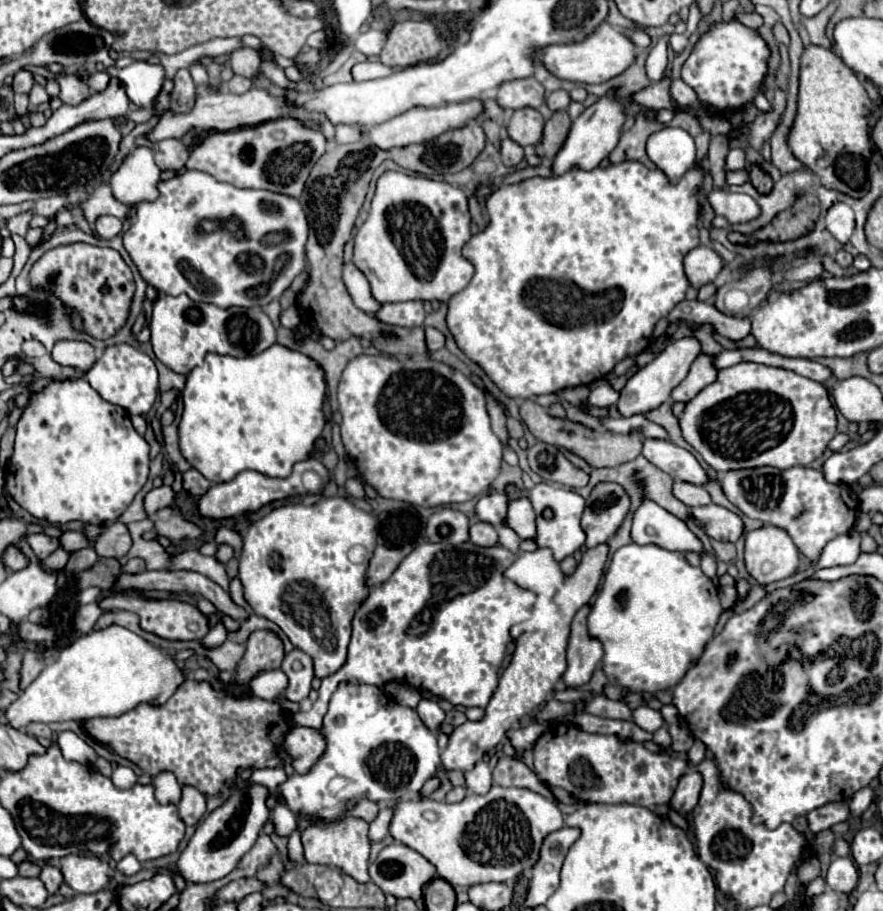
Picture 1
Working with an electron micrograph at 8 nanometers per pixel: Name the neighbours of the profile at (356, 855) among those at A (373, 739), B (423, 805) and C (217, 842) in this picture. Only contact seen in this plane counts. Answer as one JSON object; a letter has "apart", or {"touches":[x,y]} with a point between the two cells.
{"A":{"touches":[328,820]},"B":"apart","C":"apart"}

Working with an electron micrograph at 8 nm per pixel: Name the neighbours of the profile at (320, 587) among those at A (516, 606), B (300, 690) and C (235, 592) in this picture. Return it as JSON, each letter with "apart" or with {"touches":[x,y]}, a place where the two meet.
{"A":{"touches":[349,638]},"B":{"touches":[310,656]},"C":{"touches":[243,592]}}

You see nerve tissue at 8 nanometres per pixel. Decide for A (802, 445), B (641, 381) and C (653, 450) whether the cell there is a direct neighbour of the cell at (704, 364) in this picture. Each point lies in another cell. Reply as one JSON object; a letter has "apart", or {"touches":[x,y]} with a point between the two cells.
{"A":{"touches":[704,387]},"B":{"touches":[683,378]},"C":"apart"}

